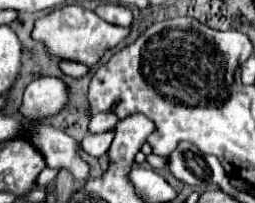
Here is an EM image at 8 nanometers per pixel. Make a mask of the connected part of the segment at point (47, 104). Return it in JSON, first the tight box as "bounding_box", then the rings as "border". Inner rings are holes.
{"bounding_box":[18,76,68,118],"border":[[[42,76],[28,84],[24,90],[18,112],[42,112],[42,118],[60,114],[68,104],[68,86],[54,76]]]}

